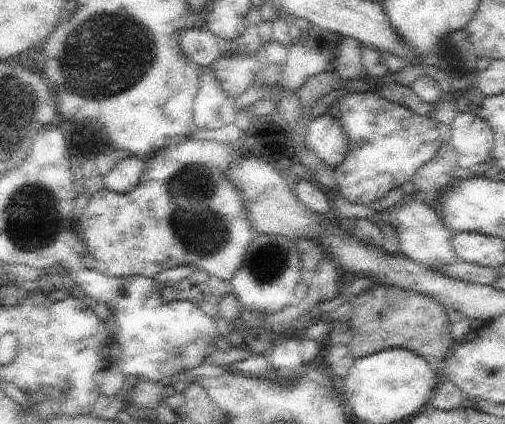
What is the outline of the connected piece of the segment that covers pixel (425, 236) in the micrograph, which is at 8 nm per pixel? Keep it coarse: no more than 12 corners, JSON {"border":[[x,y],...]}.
{"border":[[420,200],[384,212],[400,252],[432,270],[460,258],[452,230]]}

